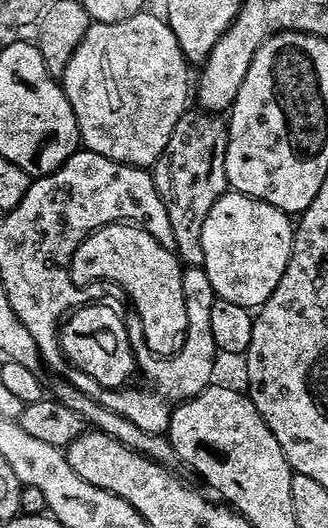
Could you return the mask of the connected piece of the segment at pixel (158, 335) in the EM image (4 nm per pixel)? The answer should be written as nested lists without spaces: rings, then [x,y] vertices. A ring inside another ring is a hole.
[[[129,222],[121,225],[121,244],[114,240],[118,236],[118,228],[117,223],[107,224],[104,231],[95,231],[88,242],[83,242],[70,264],[70,276],[78,286],[107,280],[123,288],[127,298],[134,303],[131,304],[133,311],[142,319],[148,350],[169,356],[172,350],[179,347],[180,337],[186,331],[186,306],[179,299],[184,292],[179,258],[169,247],[154,248],[155,237],[146,229]]]

